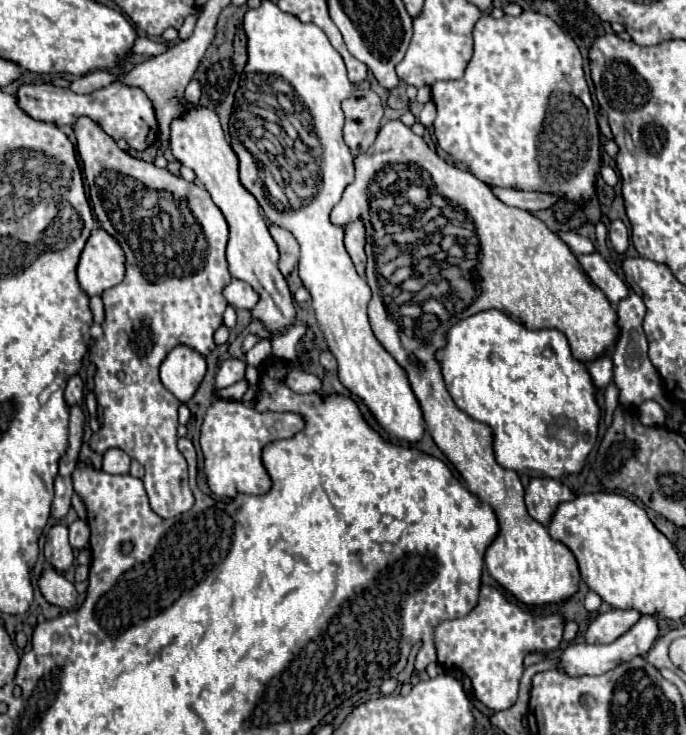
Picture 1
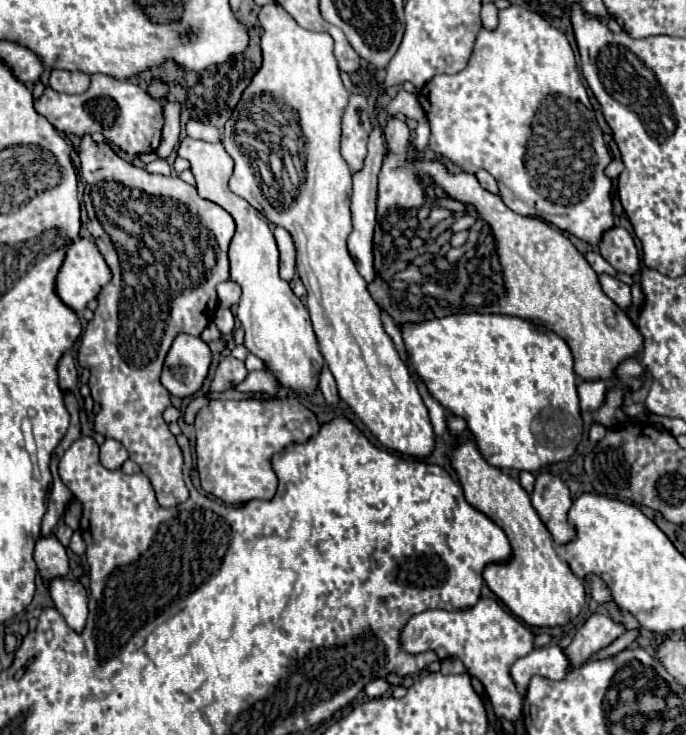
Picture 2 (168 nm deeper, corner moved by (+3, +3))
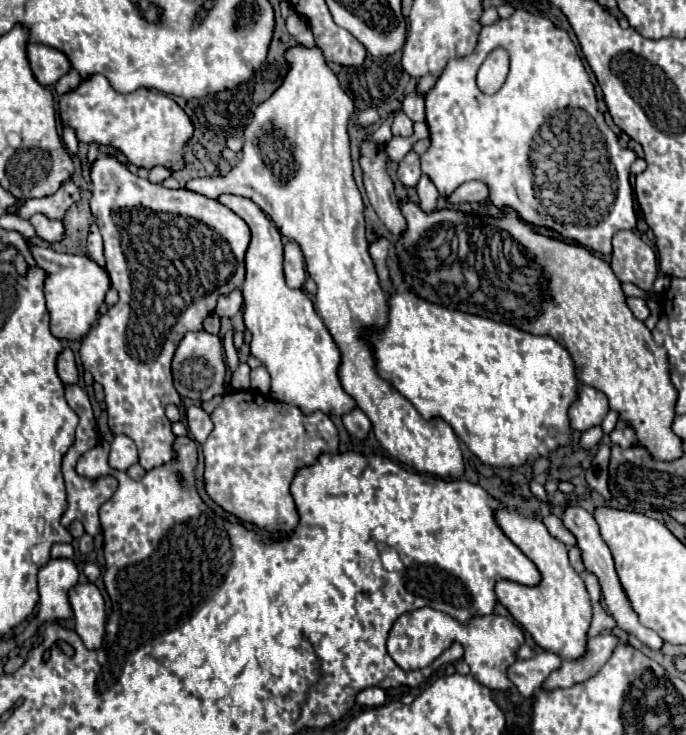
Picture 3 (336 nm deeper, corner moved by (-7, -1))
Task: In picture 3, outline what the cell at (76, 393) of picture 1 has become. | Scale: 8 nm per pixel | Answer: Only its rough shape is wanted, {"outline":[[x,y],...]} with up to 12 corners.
{"outline":[[68,346],[58,356],[58,376],[64,384],[78,384],[78,368]]}

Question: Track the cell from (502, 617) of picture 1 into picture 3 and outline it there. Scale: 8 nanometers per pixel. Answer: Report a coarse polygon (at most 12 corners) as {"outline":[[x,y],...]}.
{"outline":[[434,608],[402,614],[386,646],[402,670],[432,664],[454,642],[470,674],[504,692],[524,632],[506,616],[470,622]]}

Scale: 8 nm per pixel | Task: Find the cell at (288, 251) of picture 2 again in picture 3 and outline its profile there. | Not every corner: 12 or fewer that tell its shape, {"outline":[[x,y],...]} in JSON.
{"outline":[[294,240],[284,244],[284,274],[290,288],[306,280],[304,254]]}

